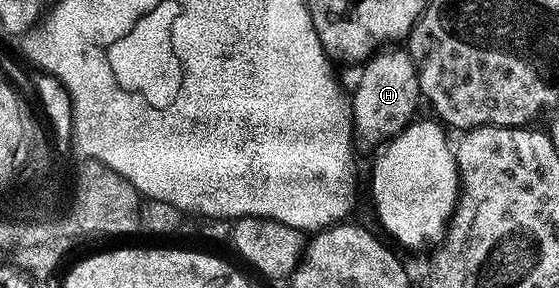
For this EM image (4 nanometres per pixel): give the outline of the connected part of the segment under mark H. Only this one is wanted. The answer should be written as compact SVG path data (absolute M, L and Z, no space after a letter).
M386 46L375 51L361 68L362 77L358 80L358 89L355 90L354 96L352 92L356 128L370 140L385 142L397 132L405 130L419 115L418 100L420 104L423 94L418 81L418 66L405 47Z

